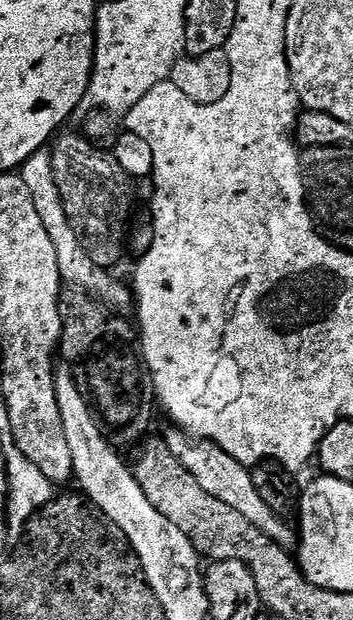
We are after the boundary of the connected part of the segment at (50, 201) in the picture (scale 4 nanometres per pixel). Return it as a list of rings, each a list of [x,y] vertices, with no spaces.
[[[43,149],[37,151],[29,161],[22,164],[20,174],[24,185],[28,185],[28,193],[32,193],[34,204],[36,205],[36,213],[40,213],[40,221],[44,221],[44,225],[48,229],[48,233],[52,237],[52,241],[58,250],[58,260],[60,261],[60,273],[63,280],[71,288],[81,289],[96,299],[101,299],[107,307],[122,313],[125,307],[132,303],[132,291],[129,286],[126,287],[118,279],[113,279],[111,272],[105,267],[96,265],[96,261],[92,261],[89,253],[82,248],[82,243],[76,237],[76,233],[72,229],[72,225],[66,220],[64,213],[64,205],[60,193],[56,189],[56,181],[52,173],[52,165],[50,164],[50,151]]]

